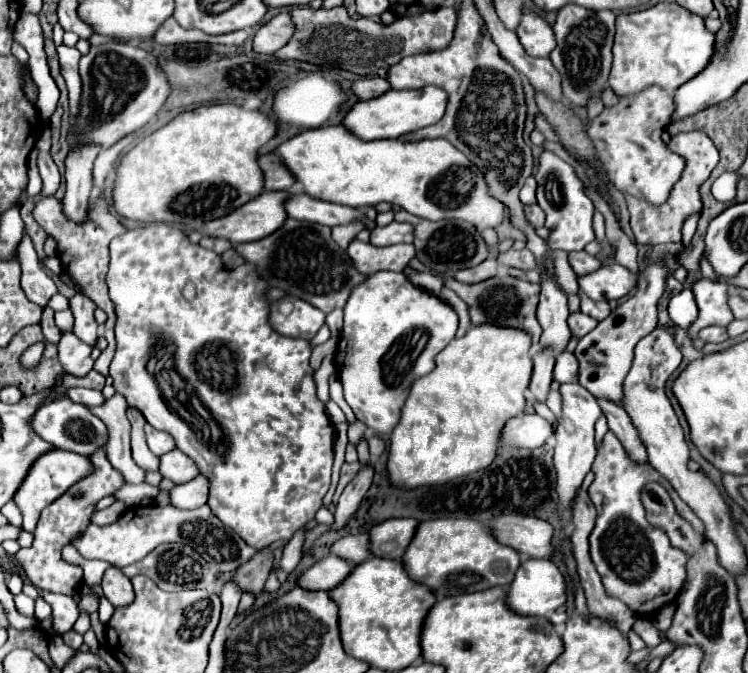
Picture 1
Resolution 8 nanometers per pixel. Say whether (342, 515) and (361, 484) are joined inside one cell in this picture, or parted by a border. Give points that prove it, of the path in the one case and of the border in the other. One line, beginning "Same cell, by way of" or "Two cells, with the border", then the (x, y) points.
Same cell, by way of (352, 500)

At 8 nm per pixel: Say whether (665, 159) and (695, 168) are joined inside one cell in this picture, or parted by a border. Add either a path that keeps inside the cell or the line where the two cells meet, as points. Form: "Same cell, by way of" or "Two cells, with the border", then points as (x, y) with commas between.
Two cells, with the border (666, 201), (676, 181), (680, 180), (685, 167), (684, 158), (680, 157), (680, 154), (672, 153), (672, 150), (668, 149), (667, 145)

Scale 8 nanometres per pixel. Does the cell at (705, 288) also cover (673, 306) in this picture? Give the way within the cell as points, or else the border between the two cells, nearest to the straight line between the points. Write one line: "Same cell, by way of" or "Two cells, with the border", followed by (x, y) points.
Two cells, with the border (687, 330), (694, 324), (694, 321), (696, 321), (699, 315), (699, 309), (691, 287)

